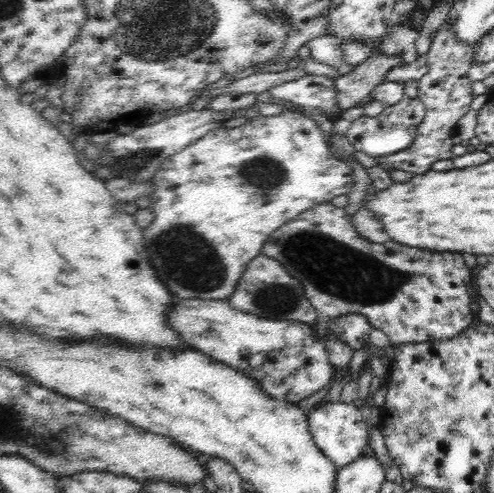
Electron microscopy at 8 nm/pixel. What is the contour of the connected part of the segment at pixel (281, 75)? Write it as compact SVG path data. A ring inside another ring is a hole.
M301 67L286 69L276 74L268 72L252 74L252 76L236 79L228 86L228 90L234 93L255 92L258 95L260 92L274 88L274 86L280 86L280 84L292 82L292 80L300 80L306 75L306 70Z

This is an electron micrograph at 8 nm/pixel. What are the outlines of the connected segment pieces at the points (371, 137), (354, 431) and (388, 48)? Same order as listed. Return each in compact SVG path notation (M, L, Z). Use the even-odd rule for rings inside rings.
M403 96L398 104L386 106L385 110L376 118L360 116L345 132L350 144L366 156L375 159L393 155L412 146L414 138L419 132L419 126L425 118L425 105L418 97Z
M334 396L307 412L307 425L316 447L336 468L342 468L362 456L362 450L368 442L370 434L369 425L364 421L358 407L353 402L346 403L346 401L340 401Z
M400 23L395 26L391 24L387 26L386 36L378 48L387 56L404 53L404 63L412 63L418 55L415 45L418 36L416 28Z

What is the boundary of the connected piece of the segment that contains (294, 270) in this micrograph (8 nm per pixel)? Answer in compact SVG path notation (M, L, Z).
M322 201L275 228L267 236L261 254L279 260L286 272L302 285L306 300L319 316L334 318L344 314L361 314L372 327L386 334L392 347L450 340L476 322L478 313L472 309L475 293L462 253L406 248L390 241L384 244L371 243L356 235L355 227L348 219L344 208L336 207L330 201Z

